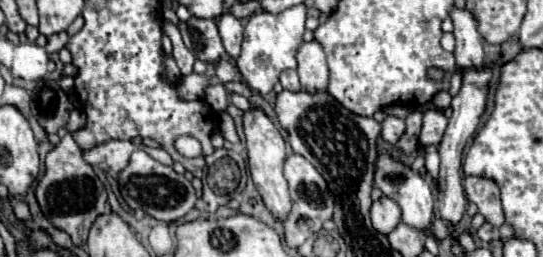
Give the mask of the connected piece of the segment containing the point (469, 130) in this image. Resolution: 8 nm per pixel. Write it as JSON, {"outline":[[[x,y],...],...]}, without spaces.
{"outline":[[[481,68],[481,70],[467,70],[465,78],[463,78],[463,86],[459,90],[459,94],[453,98],[451,102],[451,110],[453,116],[449,120],[449,126],[445,130],[445,136],[439,144],[439,156],[441,156],[441,174],[439,174],[439,214],[445,222],[449,224],[457,224],[463,218],[465,206],[467,206],[467,198],[463,192],[463,184],[461,184],[461,154],[463,148],[467,144],[467,140],[475,134],[477,126],[479,126],[479,118],[485,112],[485,100],[487,100],[487,84],[491,80],[491,70],[489,68]]]}

